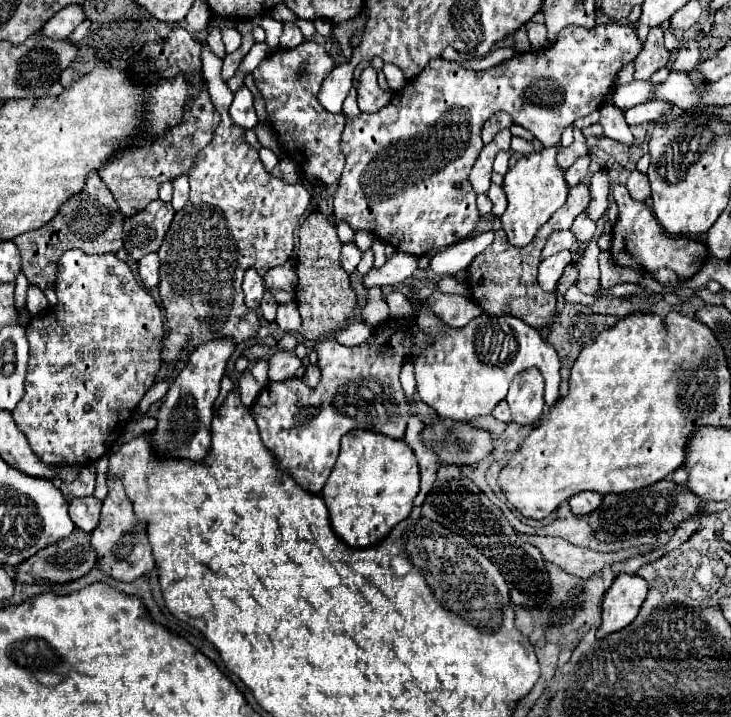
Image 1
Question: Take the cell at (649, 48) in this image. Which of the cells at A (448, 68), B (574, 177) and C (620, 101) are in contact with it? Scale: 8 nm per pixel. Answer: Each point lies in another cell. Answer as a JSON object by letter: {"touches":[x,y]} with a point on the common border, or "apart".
{"A":{"touches":[638,52]},"B":"apart","C":{"touches":[641,81]}}

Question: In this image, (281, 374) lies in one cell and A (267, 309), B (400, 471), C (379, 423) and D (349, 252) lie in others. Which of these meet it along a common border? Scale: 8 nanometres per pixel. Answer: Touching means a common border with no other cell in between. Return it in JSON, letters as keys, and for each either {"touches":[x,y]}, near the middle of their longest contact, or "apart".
{"A":"apart","B":"apart","C":{"touches":[282,381]},"D":"apart"}

